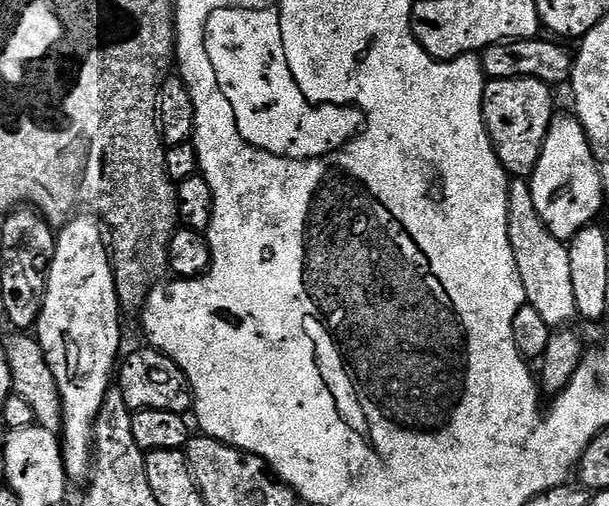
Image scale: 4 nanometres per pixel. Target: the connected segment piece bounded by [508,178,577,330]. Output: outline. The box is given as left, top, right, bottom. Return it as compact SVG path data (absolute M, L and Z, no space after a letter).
M516 178L508 186L508 233L514 250L514 262L518 262L518 274L522 278L527 307L538 310L538 315L548 327L559 330L577 319L574 306L574 286L570 279L570 254L565 241L554 238L550 230L538 218L534 210L534 198L529 181Z

